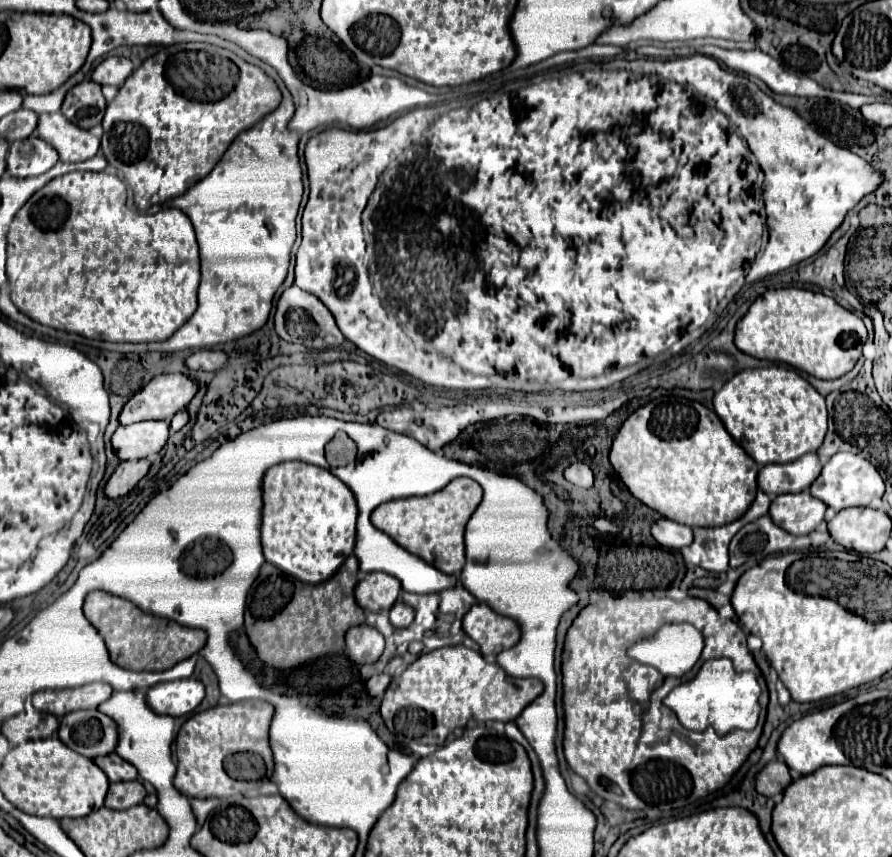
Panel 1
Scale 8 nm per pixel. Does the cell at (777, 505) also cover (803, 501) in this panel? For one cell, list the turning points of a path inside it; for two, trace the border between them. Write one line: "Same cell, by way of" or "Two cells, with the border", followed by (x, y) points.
Same cell, by way of (794, 510)

